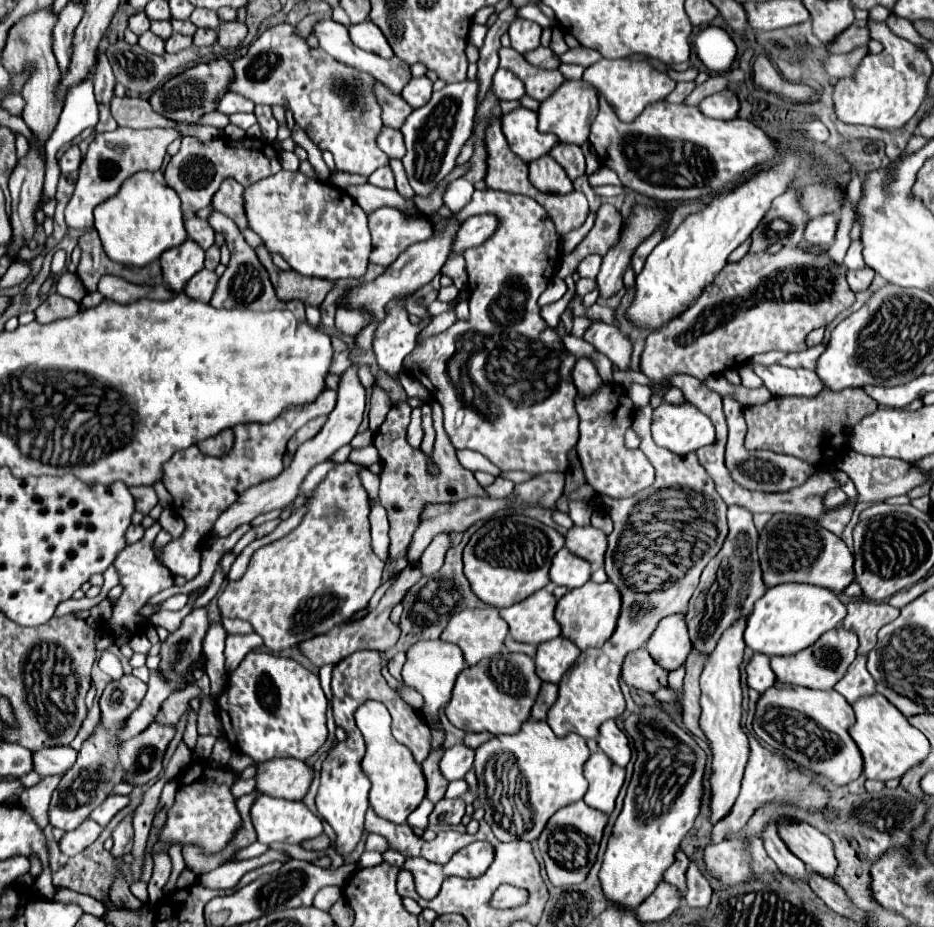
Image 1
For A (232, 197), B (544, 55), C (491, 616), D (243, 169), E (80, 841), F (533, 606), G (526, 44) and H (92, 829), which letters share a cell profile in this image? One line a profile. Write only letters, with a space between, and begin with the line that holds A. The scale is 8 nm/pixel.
A
B
C
D
E H
F
G

